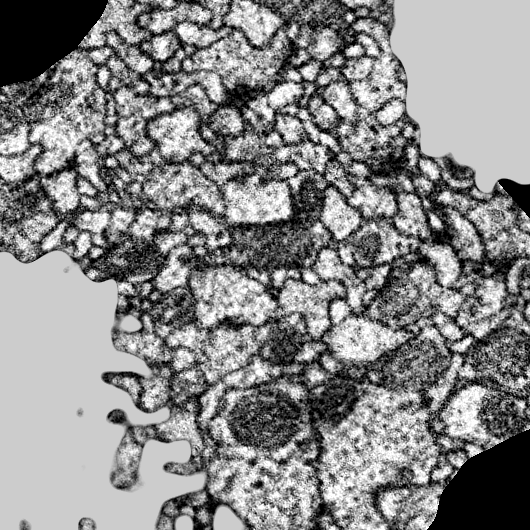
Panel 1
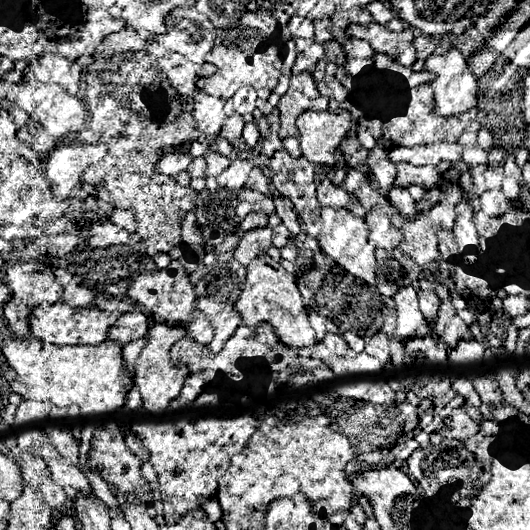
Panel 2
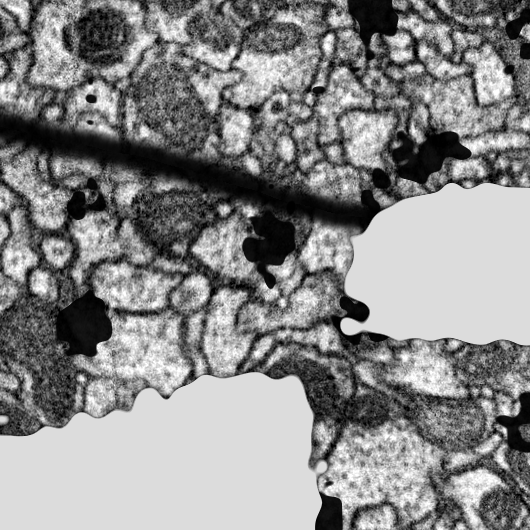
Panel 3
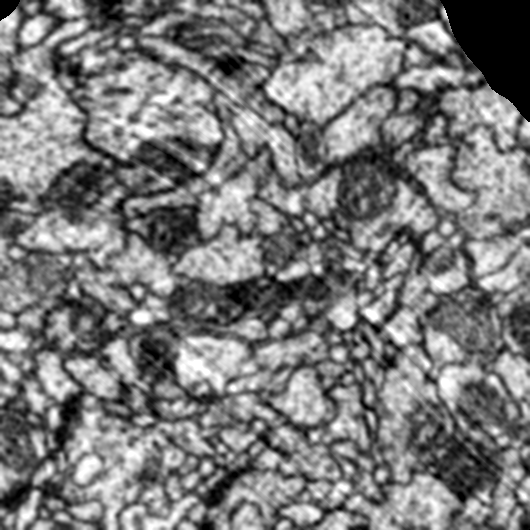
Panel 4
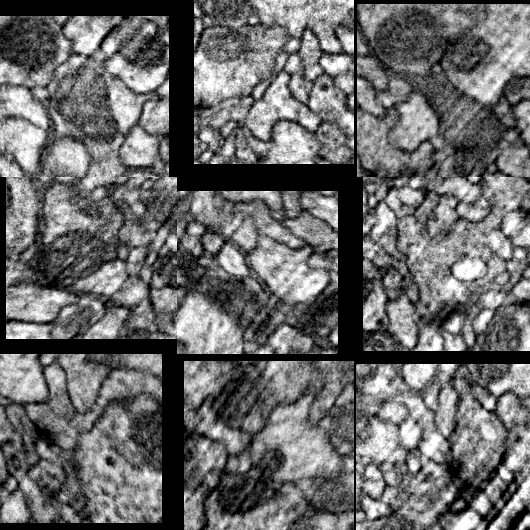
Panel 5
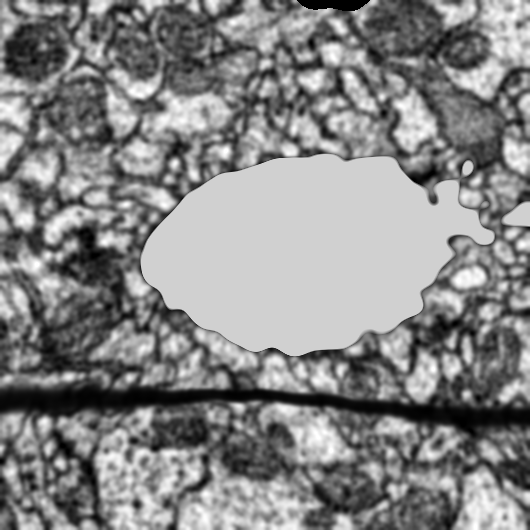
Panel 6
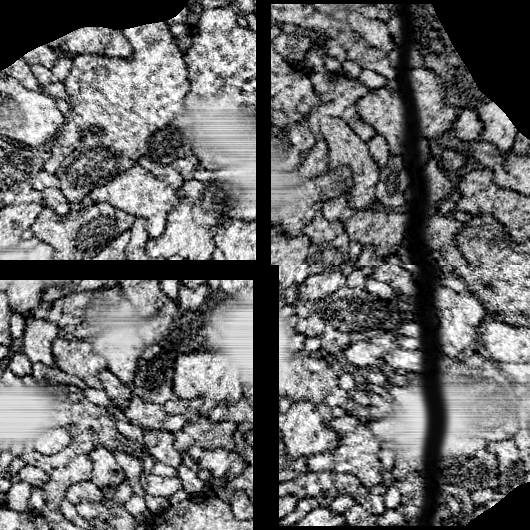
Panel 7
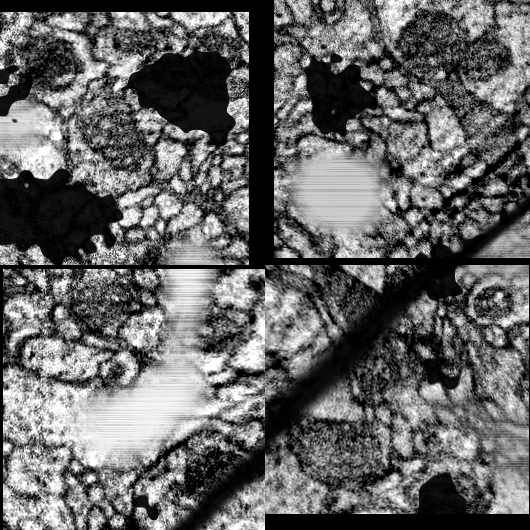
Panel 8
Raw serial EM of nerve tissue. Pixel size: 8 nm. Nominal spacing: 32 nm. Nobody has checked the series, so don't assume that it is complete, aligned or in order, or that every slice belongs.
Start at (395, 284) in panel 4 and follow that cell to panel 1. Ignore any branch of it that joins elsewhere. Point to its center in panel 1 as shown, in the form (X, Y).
(50, 243)

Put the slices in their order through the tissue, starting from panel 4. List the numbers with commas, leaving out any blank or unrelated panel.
4, 5, 6, 7, 1, 8, 3, 2

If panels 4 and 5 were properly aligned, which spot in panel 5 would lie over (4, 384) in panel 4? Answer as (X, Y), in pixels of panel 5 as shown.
(460, 397)

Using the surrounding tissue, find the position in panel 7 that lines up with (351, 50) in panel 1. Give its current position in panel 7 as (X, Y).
(89, 511)

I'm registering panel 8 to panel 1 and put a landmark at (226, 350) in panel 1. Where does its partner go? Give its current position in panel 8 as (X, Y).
(236, 400)

